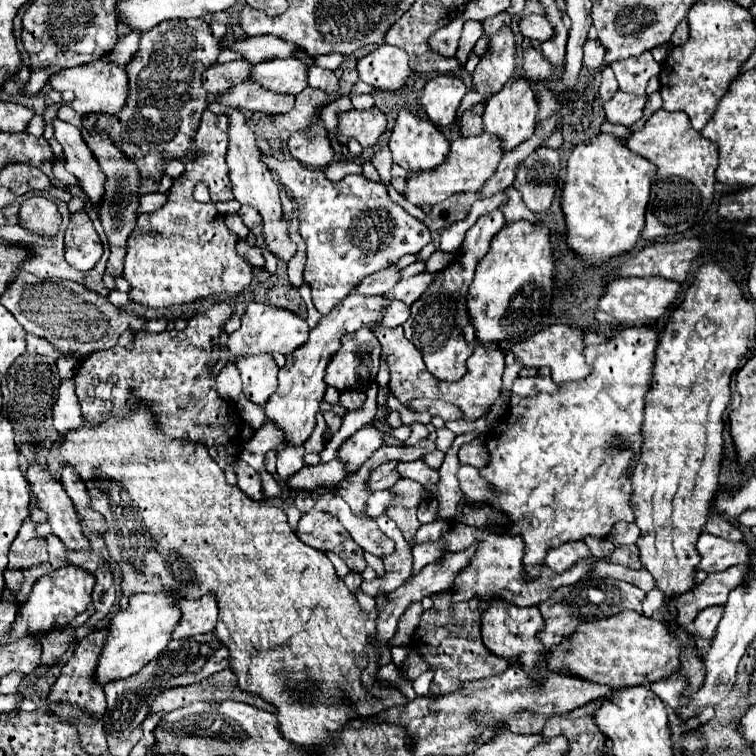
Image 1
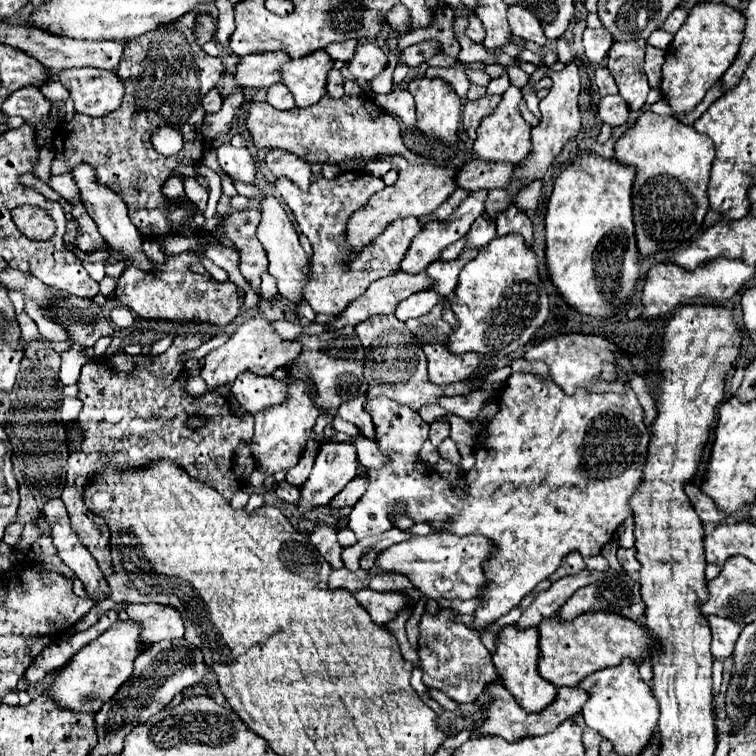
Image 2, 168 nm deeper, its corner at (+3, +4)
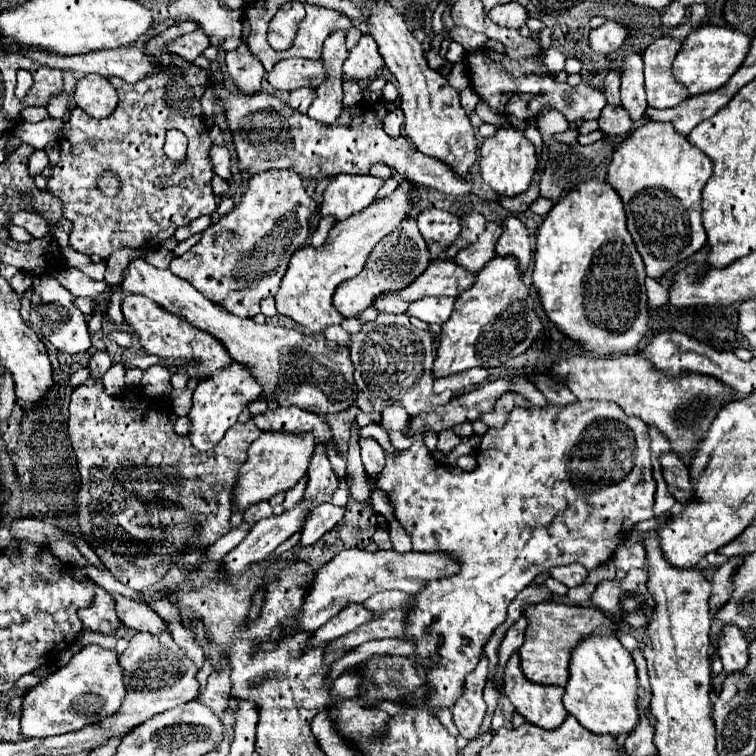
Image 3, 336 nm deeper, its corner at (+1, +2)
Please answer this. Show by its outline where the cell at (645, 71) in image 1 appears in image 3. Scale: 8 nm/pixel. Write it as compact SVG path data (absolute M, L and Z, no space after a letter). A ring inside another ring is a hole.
M637 54L627 56L619 72L621 72L621 106L629 112L631 120L637 122L643 118L647 108L643 86L643 58Z

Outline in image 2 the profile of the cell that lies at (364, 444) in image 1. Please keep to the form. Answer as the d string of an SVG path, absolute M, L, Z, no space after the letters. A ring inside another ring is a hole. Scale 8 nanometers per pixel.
M325 442L297 502L299 510L307 512L309 508L329 504L333 496L355 478L359 466L353 442Z

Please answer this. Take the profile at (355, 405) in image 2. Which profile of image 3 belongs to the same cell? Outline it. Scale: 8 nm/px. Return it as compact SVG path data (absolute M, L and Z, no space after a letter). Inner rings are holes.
M361 438L359 444L361 444L361 458L363 458L365 474L369 476L371 486L375 488L375 480L385 468L385 452L373 438Z

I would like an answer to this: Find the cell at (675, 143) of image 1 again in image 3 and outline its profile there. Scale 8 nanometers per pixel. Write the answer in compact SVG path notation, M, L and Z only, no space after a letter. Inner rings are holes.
M645 122L643 126L635 128L615 150L611 164L607 168L607 184L621 196L627 214L627 230L633 236L633 242L645 262L649 278L663 278L677 262L687 260L695 252L699 252L705 242L707 234L701 224L701 190L711 178L713 164L701 150L697 150L689 140L673 130L673 126L665 122Z

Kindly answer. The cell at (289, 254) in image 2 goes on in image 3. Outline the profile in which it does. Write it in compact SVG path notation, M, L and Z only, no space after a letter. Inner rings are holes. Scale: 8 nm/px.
M405 180L391 196L369 204L365 210L349 216L347 220L337 222L329 230L329 236L323 242L323 246L319 248L305 246L297 250L297 254L293 254L291 258L289 270L275 296L277 312L295 320L297 324L301 324L313 334L321 334L327 326L333 326L333 324L339 326L345 318L331 304L335 288L341 282L355 278L363 270L365 258L373 250L373 246L381 238L385 238L389 232L393 232L401 224L401 218L409 216L409 210L413 206L411 194L413 194L413 184Z

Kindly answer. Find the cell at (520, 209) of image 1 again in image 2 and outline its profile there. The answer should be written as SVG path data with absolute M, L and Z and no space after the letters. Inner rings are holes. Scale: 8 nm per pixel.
M513 204L497 216L495 224L497 224L497 236L517 232L525 238L527 244L531 244L531 240L533 240L533 224L531 224L529 216L525 212L521 212L519 208L515 208Z

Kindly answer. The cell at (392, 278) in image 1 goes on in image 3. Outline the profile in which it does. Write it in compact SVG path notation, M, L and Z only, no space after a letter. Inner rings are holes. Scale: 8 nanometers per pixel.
M427 208L417 214L417 224L427 240L427 246L433 254L433 260L439 258L439 254L445 250L445 246L453 244L453 238L461 232L461 220L455 214L437 210L437 208Z

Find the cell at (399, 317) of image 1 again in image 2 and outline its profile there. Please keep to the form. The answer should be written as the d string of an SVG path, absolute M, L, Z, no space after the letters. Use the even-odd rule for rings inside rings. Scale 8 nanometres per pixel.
M421 290L421 292L415 292L411 294L407 300L399 302L399 306L395 308L395 318L397 320L407 320L407 318L419 318L423 314L427 314L433 304L437 304L439 300L439 294L431 292L431 290Z

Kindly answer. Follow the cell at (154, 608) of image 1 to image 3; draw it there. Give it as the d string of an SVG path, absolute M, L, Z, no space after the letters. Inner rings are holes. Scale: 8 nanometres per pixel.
M89 644L67 666L49 674L35 688L29 688L21 704L21 734L27 738L47 738L81 730L89 722L99 722L105 714L113 714L123 698L125 686L117 652Z

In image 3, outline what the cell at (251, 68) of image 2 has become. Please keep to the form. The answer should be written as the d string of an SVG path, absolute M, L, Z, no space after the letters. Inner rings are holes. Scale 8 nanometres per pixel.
M287 58L277 62L269 72L269 84L275 90L293 92L301 86L321 86L327 80L327 70L321 60Z

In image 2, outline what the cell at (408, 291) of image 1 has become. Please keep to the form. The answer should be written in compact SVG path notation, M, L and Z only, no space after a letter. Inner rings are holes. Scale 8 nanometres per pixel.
M467 248L459 254L459 258L451 260L451 262L431 262L427 268L425 268L425 274L433 280L431 288L433 292L441 294L441 296L447 296L451 298L453 292L455 292L455 286L457 286L457 280L459 280L459 272L463 270L463 266L473 260L475 256L479 254L477 248Z

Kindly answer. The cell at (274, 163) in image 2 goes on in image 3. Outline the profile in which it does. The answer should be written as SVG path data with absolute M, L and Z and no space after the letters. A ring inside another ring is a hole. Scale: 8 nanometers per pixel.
M271 170L255 174L249 180L249 190L243 192L241 202L233 208L233 212L221 216L219 222L211 224L201 234L201 240L183 256L173 258L169 270L175 276L191 282L211 302L227 308L241 318L253 318L261 312L261 300L277 294L281 278L287 272L289 258L307 244L307 238L311 234L309 218L313 218L313 214L317 214L317 204L305 192L303 182L301 178L297 178L297 174L293 174L291 170Z

